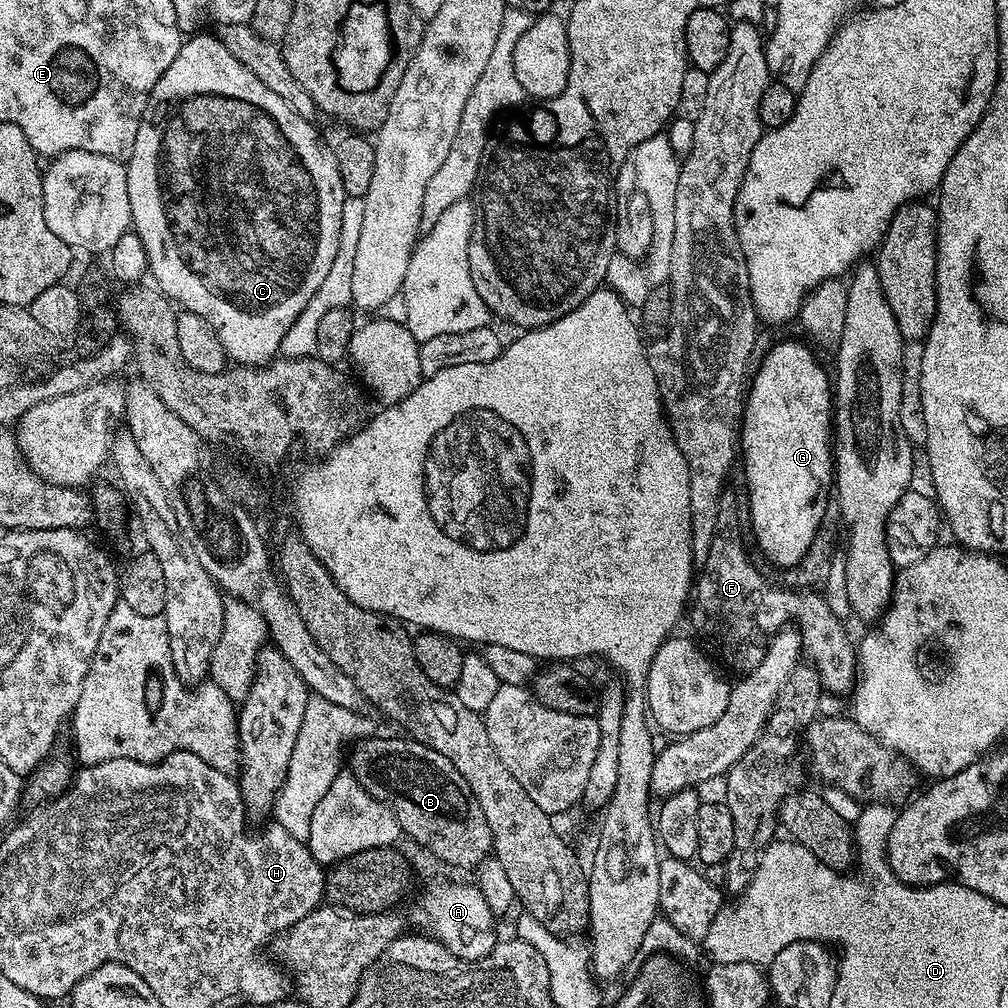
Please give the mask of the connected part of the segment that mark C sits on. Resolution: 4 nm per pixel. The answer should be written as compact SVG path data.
M192 34L185 39L178 50L178 58L170 62L170 70L158 78L154 90L148 96L148 105L140 119L138 134L134 138L134 150L128 155L126 167L128 177L126 186L130 190L130 210L132 211L132 228L145 247L148 259L147 271L153 276L155 287L163 292L173 305L185 312L198 314L216 330L222 350L226 350L229 361L236 366L263 366L277 359L282 338L286 330L296 321L298 314L306 310L306 302L314 298L318 286L330 266L334 266L334 254L338 254L338 238L342 226L342 206L346 199L342 190L342 178L338 174L336 153L324 145L322 137L316 133L316 124L303 120L278 94L262 86L226 46L222 46L219 35L200 36Z

